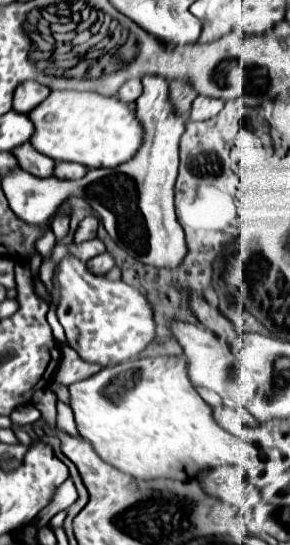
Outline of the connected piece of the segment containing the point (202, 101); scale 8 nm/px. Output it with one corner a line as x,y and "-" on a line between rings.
197,96
191,108
191,120
209,120
215,118
221,110
223,110
225,102
217,100
217,98
209,98
209,96

